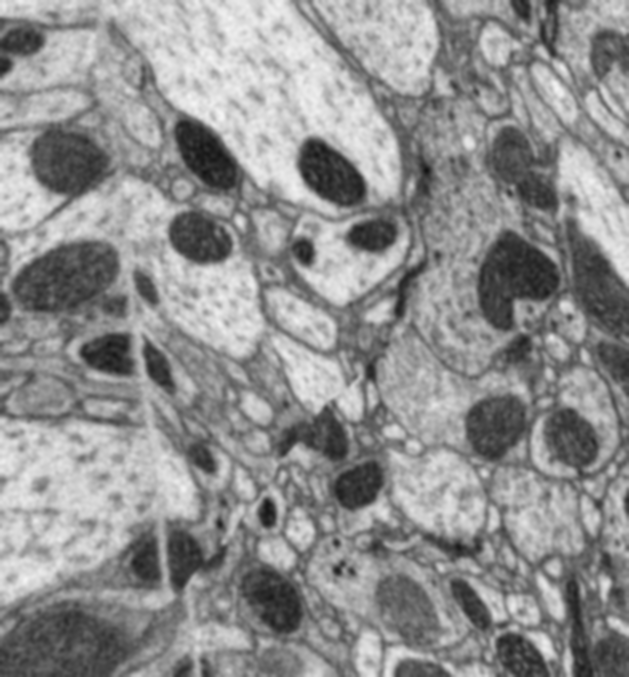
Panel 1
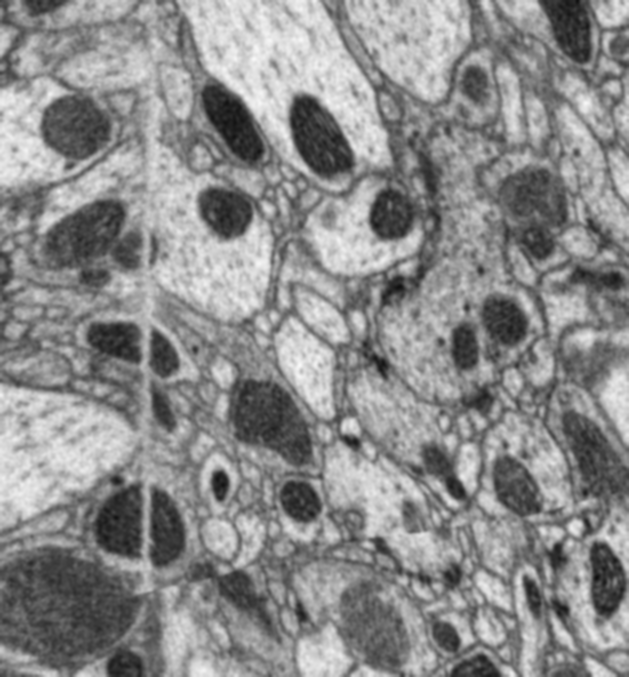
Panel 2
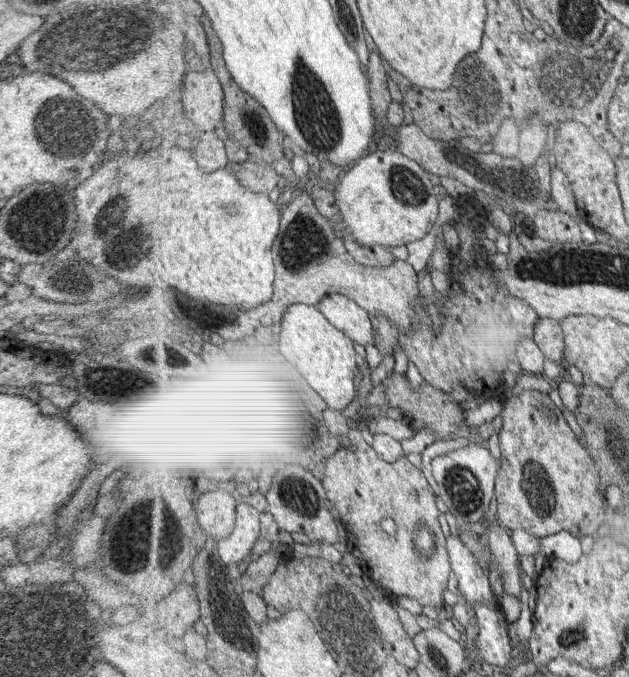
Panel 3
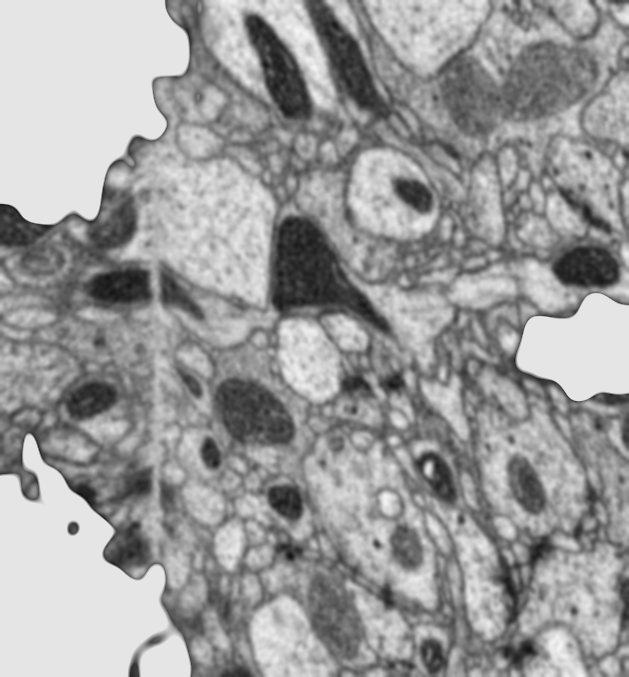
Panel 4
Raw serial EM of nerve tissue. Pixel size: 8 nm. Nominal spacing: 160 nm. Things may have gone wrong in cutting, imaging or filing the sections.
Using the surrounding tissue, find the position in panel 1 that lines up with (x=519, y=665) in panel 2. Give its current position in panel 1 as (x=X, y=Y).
(x=550, y=634)

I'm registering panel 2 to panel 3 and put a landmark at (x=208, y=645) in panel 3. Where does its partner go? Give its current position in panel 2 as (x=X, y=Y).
(x=230, y=640)

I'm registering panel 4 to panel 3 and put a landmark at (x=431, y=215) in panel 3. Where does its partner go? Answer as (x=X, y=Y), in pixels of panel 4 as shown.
(x=430, y=224)

